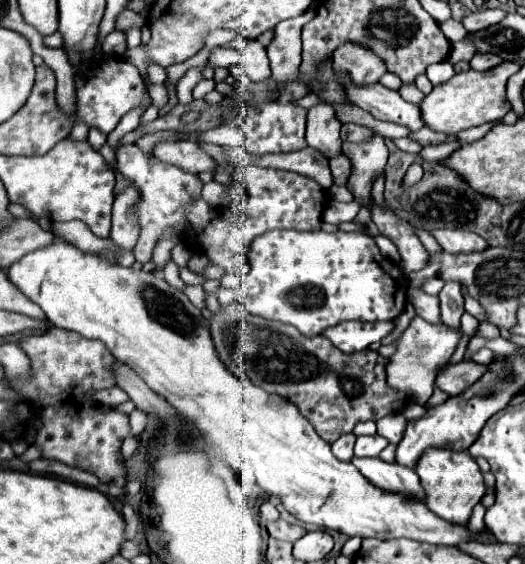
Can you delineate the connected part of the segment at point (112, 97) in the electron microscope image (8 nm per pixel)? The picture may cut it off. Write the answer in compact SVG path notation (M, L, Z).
M116 57L110 59L108 63L100 65L100 71L96 77L88 79L88 83L76 93L78 95L78 107L76 107L76 117L88 123L90 127L98 127L102 133L110 133L118 121L134 107L150 105L150 99L144 99L144 81L134 65L130 65L126 59Z

